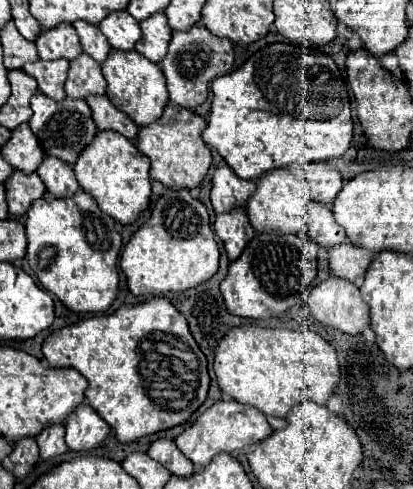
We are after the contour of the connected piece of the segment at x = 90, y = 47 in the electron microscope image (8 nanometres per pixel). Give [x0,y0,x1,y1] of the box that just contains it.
[74,22,110,64]

